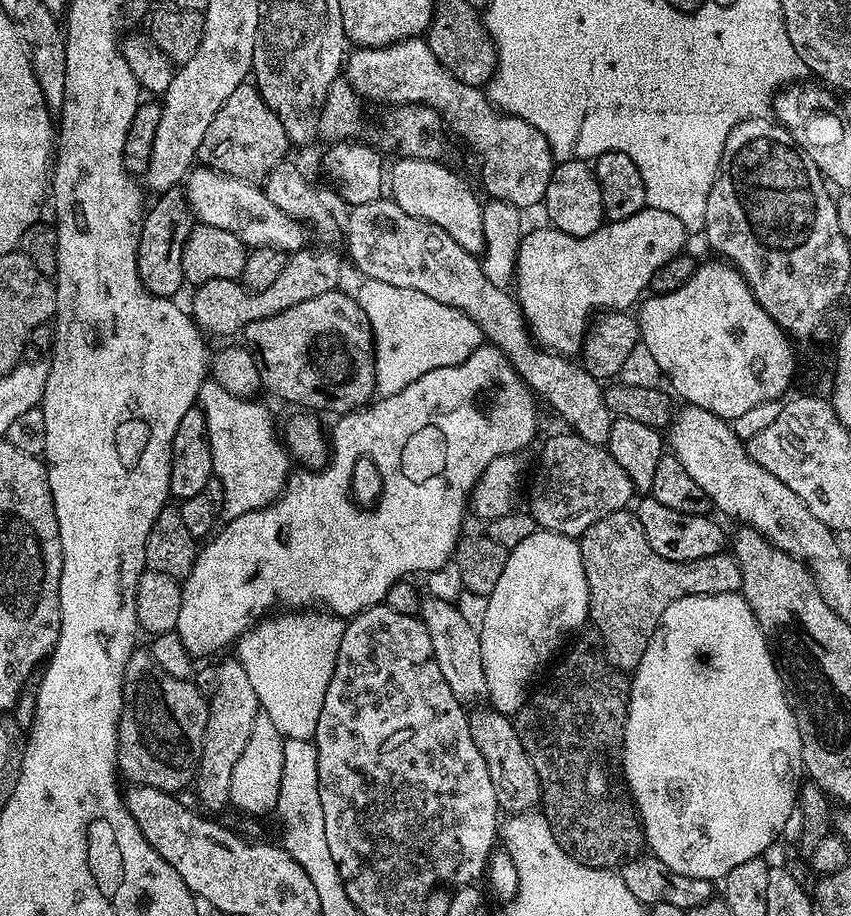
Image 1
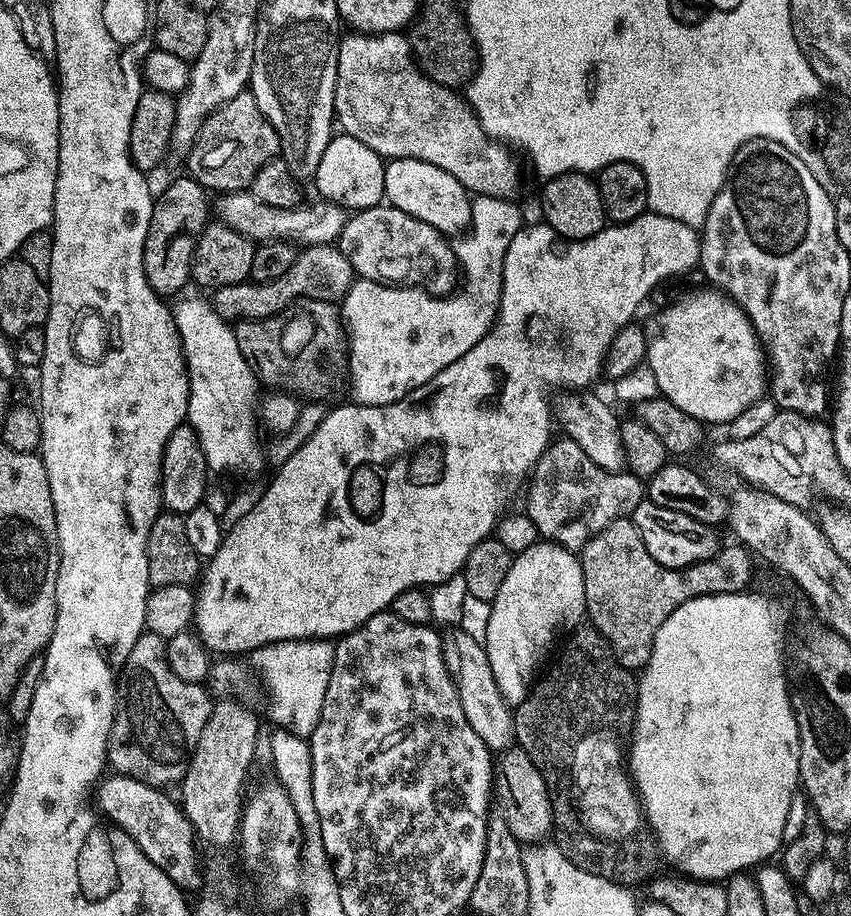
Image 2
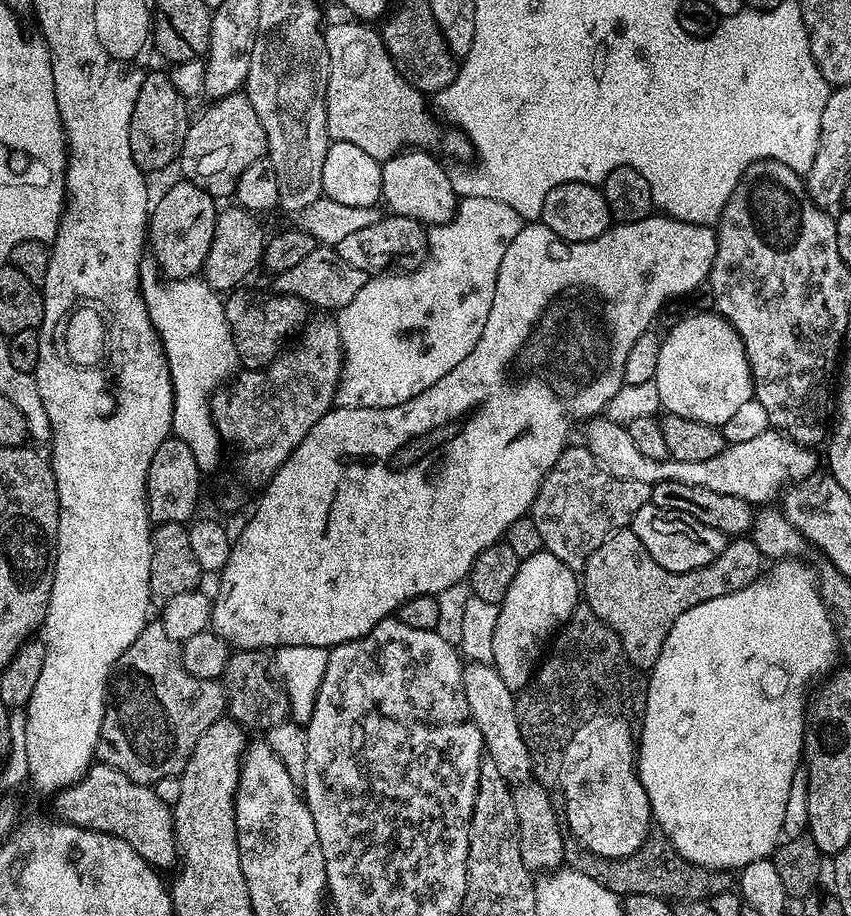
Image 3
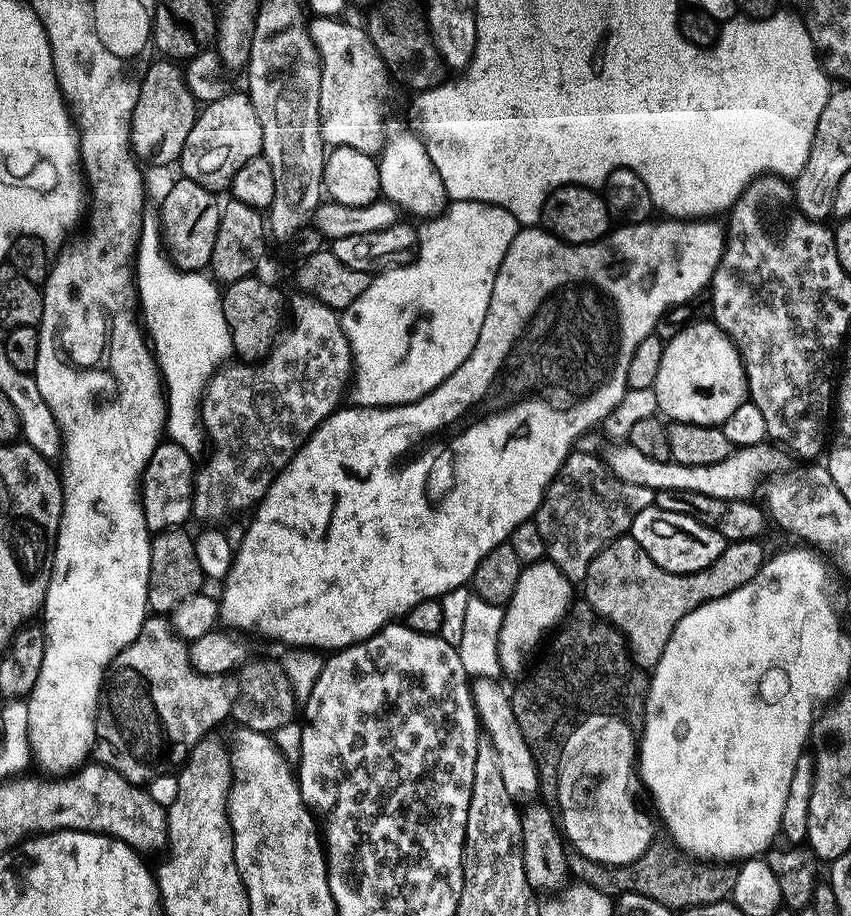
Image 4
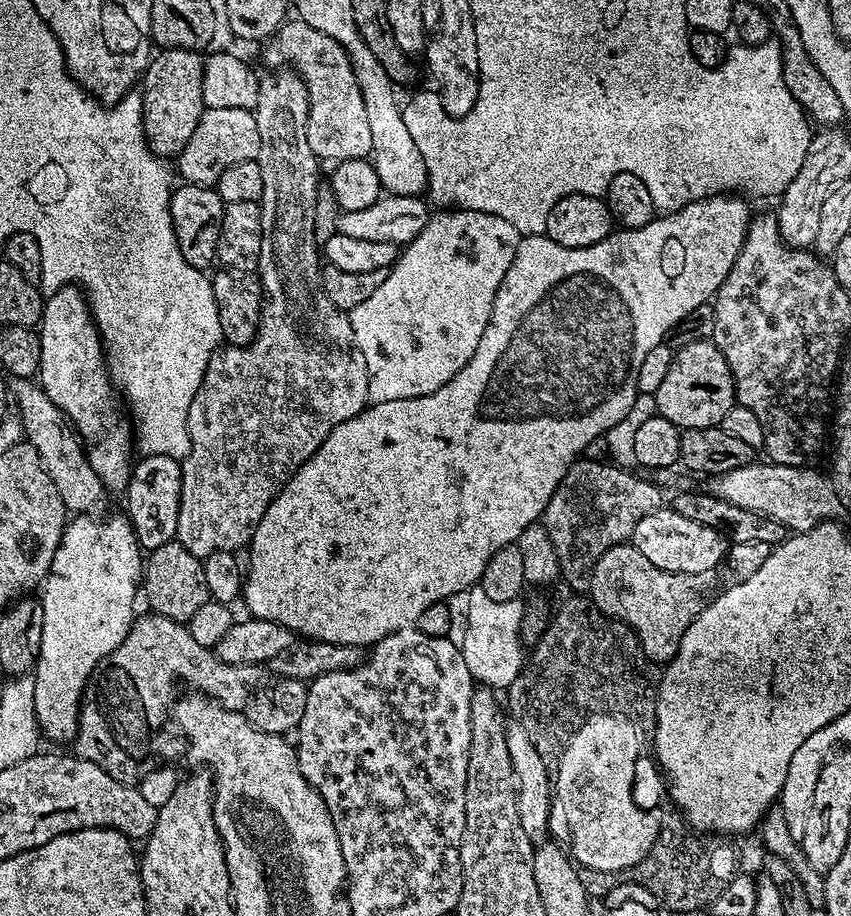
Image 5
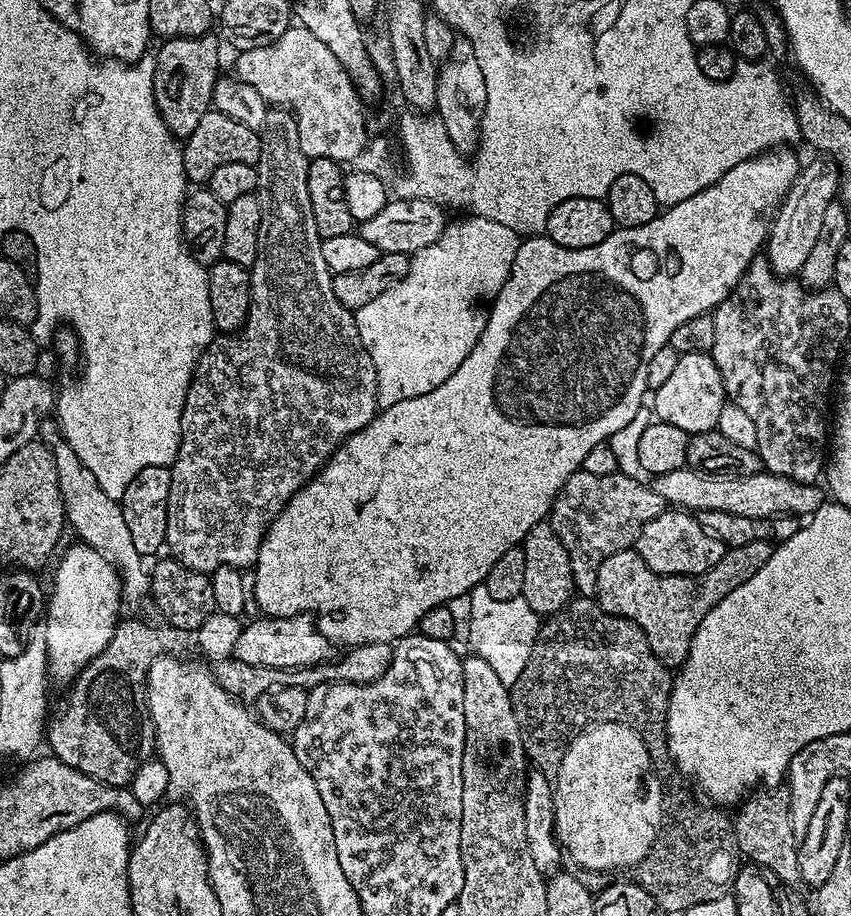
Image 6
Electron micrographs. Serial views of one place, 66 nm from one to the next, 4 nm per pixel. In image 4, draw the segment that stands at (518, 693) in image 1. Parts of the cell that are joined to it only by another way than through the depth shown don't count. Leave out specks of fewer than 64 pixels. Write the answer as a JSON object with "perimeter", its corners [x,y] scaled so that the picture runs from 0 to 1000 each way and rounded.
{"perimeter":[[[647,614],[623,616],[612,623],[609,640],[604,640],[604,648],[592,664],[590,688],[586,692],[586,718],[593,739],[610,739],[622,728],[626,719],[625,710],[630,706],[633,709],[645,691],[667,671],[667,666],[675,658],[672,646],[675,640],[665,631],[665,627],[660,627],[660,622],[656,622],[656,618]]]}

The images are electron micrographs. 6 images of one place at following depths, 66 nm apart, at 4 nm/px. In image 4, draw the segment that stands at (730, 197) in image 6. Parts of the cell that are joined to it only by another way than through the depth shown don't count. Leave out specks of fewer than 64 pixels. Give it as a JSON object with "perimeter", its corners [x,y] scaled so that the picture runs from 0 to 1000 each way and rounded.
{"perimeter":[[[766,238],[766,239],[763,239],[763,240],[761,240],[761,241],[760,241],[760,242],[758,242],[758,243],[756,243],[756,245],[736,245],[736,246],[732,246],[732,247],[724,247],[724,248],[720,248],[720,249],[719,249],[719,250],[718,250],[718,252],[716,252],[716,254],[714,254],[714,257],[713,257],[713,258],[709,258],[709,259],[707,259],[707,260],[706,260],[706,262],[699,262],[699,263],[698,263],[698,264],[693,264],[693,265],[692,265],[692,266],[667,266],[667,265],[665,265],[665,263],[664,263],[664,262],[658,262],[658,261],[657,261],[657,260],[656,260],[656,259],[655,259],[655,258],[650,258],[650,257],[649,257],[649,254],[647,254],[647,253],[645,253],[645,252],[643,252],[643,251],[640,251],[640,250],[639,250],[639,249],[638,249],[638,248],[635,248],[635,247],[616,247],[616,248],[612,248],[612,249],[611,249],[611,250],[610,250],[610,252],[608,252],[608,255],[606,255],[606,259],[605,259],[605,260],[604,260],[604,264],[599,264],[599,269],[598,269],[598,270],[597,270],[597,272],[596,272],[596,273],[595,273],[595,282],[590,282],[590,290],[585,290],[585,303],[580,303],[580,321],[576,321],[576,338],[571,338],[571,352],[566,352],[566,365],[562,365],[562,374],[559,374],[559,376],[558,376],[558,377],[557,377],[557,382],[556,382],[556,383],[555,383],[555,385],[553,385],[553,386],[552,386],[552,391],[548,391],[548,395],[543,395],[543,400],[538,400],[538,404],[533,404],[533,408],[529,408],[529,413],[524,413],[524,417],[519,417],[519,421],[515,421],[515,422],[514,422],[514,424],[511,424],[511,425],[510,425],[510,426],[505,426],[505,430],[501,430],[501,431],[499,431],[499,432],[497,432],[497,433],[496,433],[496,434],[491,434],[491,436],[490,436],[490,437],[488,437],[488,438],[486,438],[486,439],[482,439],[482,440],[481,440],[481,441],[462,441],[462,442],[459,442],[459,443],[457,443],[457,444],[455,444],[455,445],[424,445],[424,444],[422,444],[422,443],[412,443],[412,444],[414,444],[414,445],[408,445],[408,443],[401,443],[401,444],[398,444],[398,445],[396,445],[396,447],[395,447],[395,449],[394,449],[394,450],[390,450],[390,451],[388,451],[388,453],[385,453],[385,454],[384,454],[384,455],[383,455],[383,456],[382,456],[382,457],[381,457],[381,459],[380,459],[380,460],[378,460],[378,462],[376,462],[376,463],[375,463],[375,465],[374,465],[374,466],[371,466],[371,467],[370,467],[370,468],[369,468],[369,471],[367,471],[367,473],[365,473],[365,474],[364,474],[364,478],[363,478],[363,479],[362,479],[362,480],[361,480],[361,483],[358,483],[358,484],[357,484],[357,486],[356,486],[356,487],[354,487],[354,488],[353,488],[353,489],[351,489],[351,491],[350,491],[350,492],[348,492],[348,495],[347,495],[347,496],[345,496],[345,500],[344,500],[344,501],[343,501],[343,503],[342,503],[342,504],[340,504],[340,507],[337,507],[337,508],[336,508],[336,509],[335,509],[335,510],[334,510],[334,512],[333,512],[333,513],[330,513],[330,514],[329,514],[329,516],[327,516],[327,517],[325,517],[325,519],[324,519],[324,521],[323,521],[323,522],[322,522],[322,526],[317,526],[317,531],[316,531],[316,532],[315,532],[315,534],[314,534],[314,535],[313,535],[313,539],[311,539],[311,540],[310,540],[310,543],[308,543],[308,544],[307,544],[307,545],[306,545],[306,549],[304,549],[304,550],[302,550],[302,551],[301,551],[301,553],[300,553],[300,556],[298,556],[298,558],[297,558],[297,559],[296,559],[296,560],[295,560],[295,563],[296,563],[296,562],[297,562],[297,563],[296,563],[296,569],[294,569],[294,570],[293,570],[293,572],[291,572],[291,578],[289,578],[289,579],[288,579],[288,581],[287,581],[287,586],[284,586],[284,587],[283,587],[283,590],[282,590],[282,596],[281,596],[281,592],[280,592],[280,597],[278,597],[278,598],[277,598],[277,599],[276,599],[276,607],[275,607],[275,609],[274,609],[274,616],[273,616],[273,621],[270,621],[270,623],[269,623],[269,627],[268,627],[268,629],[267,629],[267,632],[266,632],[266,634],[264,634],[264,635],[263,635],[263,636],[262,636],[262,640],[261,640],[261,641],[263,641],[263,647],[261,647],[261,648],[260,648],[260,650],[259,650],[259,648],[257,648],[257,651],[256,651],[256,656],[257,656],[257,660],[259,660],[259,674],[257,674],[257,676],[259,676],[259,677],[260,677],[260,678],[262,678],[262,680],[263,680],[263,681],[264,681],[264,679],[266,679],[266,680],[268,680],[268,681],[264,681],[264,682],[267,682],[267,684],[268,684],[268,686],[269,686],[269,687],[273,687],[273,688],[277,688],[277,687],[282,687],[282,688],[291,688],[291,687],[287,687],[287,686],[297,686],[297,688],[298,688],[298,689],[301,689],[301,690],[308,690],[308,691],[310,691],[310,692],[315,692],[315,693],[316,693],[316,694],[317,694],[317,695],[318,695],[318,697],[320,697],[320,698],[322,698],[322,699],[330,699],[330,701],[331,701],[331,702],[334,702],[334,703],[338,703],[338,704],[334,704],[334,705],[342,705],[342,706],[343,706],[343,707],[344,707],[344,709],[348,709],[348,710],[371,710],[371,709],[376,709],[376,707],[388,707],[388,709],[385,709],[385,710],[398,710],[398,709],[402,709],[402,707],[409,707],[409,706],[411,706],[411,705],[412,705],[412,704],[414,704],[414,703],[420,703],[420,702],[421,702],[421,701],[425,701],[425,700],[427,700],[427,699],[429,699],[429,698],[430,698],[430,697],[435,697],[435,695],[436,695],[436,694],[437,694],[437,693],[439,693],[439,692],[441,692],[441,690],[443,690],[443,689],[444,689],[444,688],[449,688],[449,687],[450,687],[450,686],[452,686],[452,684],[454,684],[454,683],[455,683],[455,681],[459,681],[459,680],[462,680],[462,679],[465,679],[465,678],[469,678],[469,677],[470,677],[470,676],[471,676],[471,675],[475,675],[475,674],[478,674],[478,671],[479,671],[479,668],[481,668],[481,667],[482,667],[482,666],[486,666],[486,662],[491,662],[491,657],[501,657],[501,656],[502,656],[502,655],[517,655],[517,654],[518,654],[518,653],[522,653],[522,650],[524,650],[524,648],[525,648],[525,646],[531,646],[531,645],[533,645],[533,644],[535,644],[535,642],[541,642],[541,641],[543,641],[543,640],[544,640],[544,638],[545,638],[545,641],[546,641],[546,639],[549,639],[549,638],[550,638],[550,636],[551,636],[551,634],[553,634],[553,631],[555,631],[555,628],[556,628],[556,627],[557,627],[557,622],[562,622],[562,614],[566,614],[566,609],[571,609],[571,605],[576,605],[576,600],[580,600],[580,596],[585,596],[585,595],[586,595],[586,594],[591,594],[591,593],[593,593],[593,592],[597,592],[597,591],[600,591],[600,587],[602,587],[602,581],[603,581],[603,580],[604,580],[604,579],[609,579],[609,574],[613,574],[613,570],[618,570],[618,569],[619,569],[619,568],[623,568],[623,567],[626,567],[626,564],[629,564],[629,562],[630,562],[630,558],[631,558],[631,557],[632,557],[632,552],[633,552],[633,551],[635,551],[635,549],[636,549],[636,548],[637,548],[637,544],[638,544],[638,543],[639,543],[639,540],[640,540],[640,539],[642,539],[642,535],[643,535],[643,534],[644,534],[644,528],[645,528],[645,527],[646,527],[646,526],[647,526],[647,525],[649,525],[649,523],[650,523],[650,522],[651,522],[651,521],[653,521],[653,519],[655,519],[655,517],[656,517],[656,513],[657,513],[657,512],[658,512],[658,510],[659,510],[659,509],[660,509],[660,504],[665,504],[665,500],[666,500],[666,499],[667,499],[667,497],[670,497],[670,496],[671,496],[671,493],[673,493],[673,491],[675,491],[675,490],[676,490],[676,489],[677,489],[677,488],[678,488],[678,485],[677,485],[677,479],[679,479],[679,478],[680,478],[680,476],[686,476],[686,475],[689,475],[689,474],[690,474],[690,472],[691,472],[691,471],[693,471],[693,469],[694,469],[694,467],[696,467],[696,466],[698,466],[698,465],[699,465],[699,463],[700,463],[700,466],[702,466],[702,465],[705,465],[705,464],[709,464],[709,461],[710,461],[710,459],[711,459],[711,457],[712,457],[712,455],[713,455],[713,454],[717,454],[717,452],[718,452],[718,450],[719,450],[719,449],[722,449],[722,448],[723,448],[723,444],[724,444],[724,443],[726,443],[726,441],[727,441],[727,440],[729,440],[729,439],[731,439],[731,438],[732,438],[732,432],[733,432],[733,431],[734,431],[734,430],[737,430],[737,428],[738,428],[738,426],[739,426],[739,422],[738,422],[738,419],[737,419],[737,409],[738,409],[738,407],[739,407],[739,403],[740,403],[740,395],[741,395],[741,392],[743,392],[743,391],[745,391],[745,389],[746,389],[746,384],[747,384],[747,383],[749,383],[749,382],[750,382],[750,378],[752,378],[752,377],[754,377],[754,373],[756,373],[756,371],[757,371],[757,370],[759,370],[759,368],[760,368],[760,367],[765,367],[765,366],[767,366],[767,364],[770,364],[770,360],[771,360],[771,354],[772,354],[772,352],[774,352],[774,349],[777,349],[777,348],[778,348],[778,346],[780,346],[780,345],[781,345],[781,343],[784,343],[784,342],[785,342],[785,337],[786,337],[786,336],[794,336],[794,335],[796,335],[796,334],[798,334],[798,333],[799,333],[799,332],[807,332],[807,331],[810,331],[810,330],[813,330],[813,329],[817,329],[817,328],[818,328],[818,326],[819,326],[819,324],[818,324],[818,322],[820,322],[820,321],[821,321],[821,319],[823,319],[823,318],[825,318],[825,317],[826,317],[826,314],[827,314],[827,318],[828,318],[828,316],[831,316],[831,314],[832,314],[832,313],[833,313],[833,311],[835,311],[835,308],[837,308],[837,300],[838,300],[838,299],[839,299],[839,295],[840,295],[840,294],[841,294],[841,291],[843,291],[843,290],[844,290],[844,286],[845,286],[845,285],[846,285],[846,283],[847,283],[847,282],[848,282],[848,277],[850,277],[850,276],[851,276],[851,269],[852,269],[852,265],[853,265],[853,249],[852,249],[852,246],[851,246],[851,245],[850,245],[850,243],[846,243],[846,245],[840,245],[840,243],[841,243],[841,242],[843,242],[843,241],[841,241],[841,240],[840,240],[840,239],[837,239],[837,238],[776,238],[776,241],[771,241],[771,238]]]}

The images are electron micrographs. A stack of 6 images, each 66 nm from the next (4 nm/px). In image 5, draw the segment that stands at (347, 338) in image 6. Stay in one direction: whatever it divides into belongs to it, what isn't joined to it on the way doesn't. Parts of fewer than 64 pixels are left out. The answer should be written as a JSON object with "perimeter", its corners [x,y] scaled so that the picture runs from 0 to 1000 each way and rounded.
{"perimeter":[[[334,72],[328,76],[316,79],[320,79],[316,83],[313,81],[306,83],[303,111],[298,119],[298,126],[303,133],[303,146],[306,147],[303,174],[308,186],[308,212],[303,219],[308,229],[308,277],[306,278],[303,305],[310,324],[306,338],[306,354],[301,357],[301,370],[294,372],[287,380],[260,378],[247,391],[247,395],[242,400],[242,408],[237,413],[237,421],[233,421],[233,430],[228,430],[228,439],[223,439],[223,452],[221,453],[223,496],[216,499],[212,508],[214,539],[209,552],[207,588],[212,591],[214,596],[219,596],[219,600],[223,600],[223,605],[236,609],[247,607],[254,602],[276,604],[278,600],[290,599],[296,593],[296,584],[303,570],[308,570],[308,561],[313,561],[317,548],[334,534],[334,527],[365,500],[374,491],[374,487],[378,487],[378,483],[385,477],[388,469],[392,469],[392,465],[402,465],[402,461],[416,456],[435,441],[430,391],[425,391],[425,382],[421,382],[421,373],[416,369],[416,360],[409,350],[409,342],[395,336],[392,330],[388,330],[388,325],[381,320],[378,309],[378,279],[371,265],[371,225],[378,214],[375,192],[375,181],[377,182],[377,180],[374,178],[369,164],[364,164],[364,155],[360,151],[362,95],[351,79],[342,73]]]}

